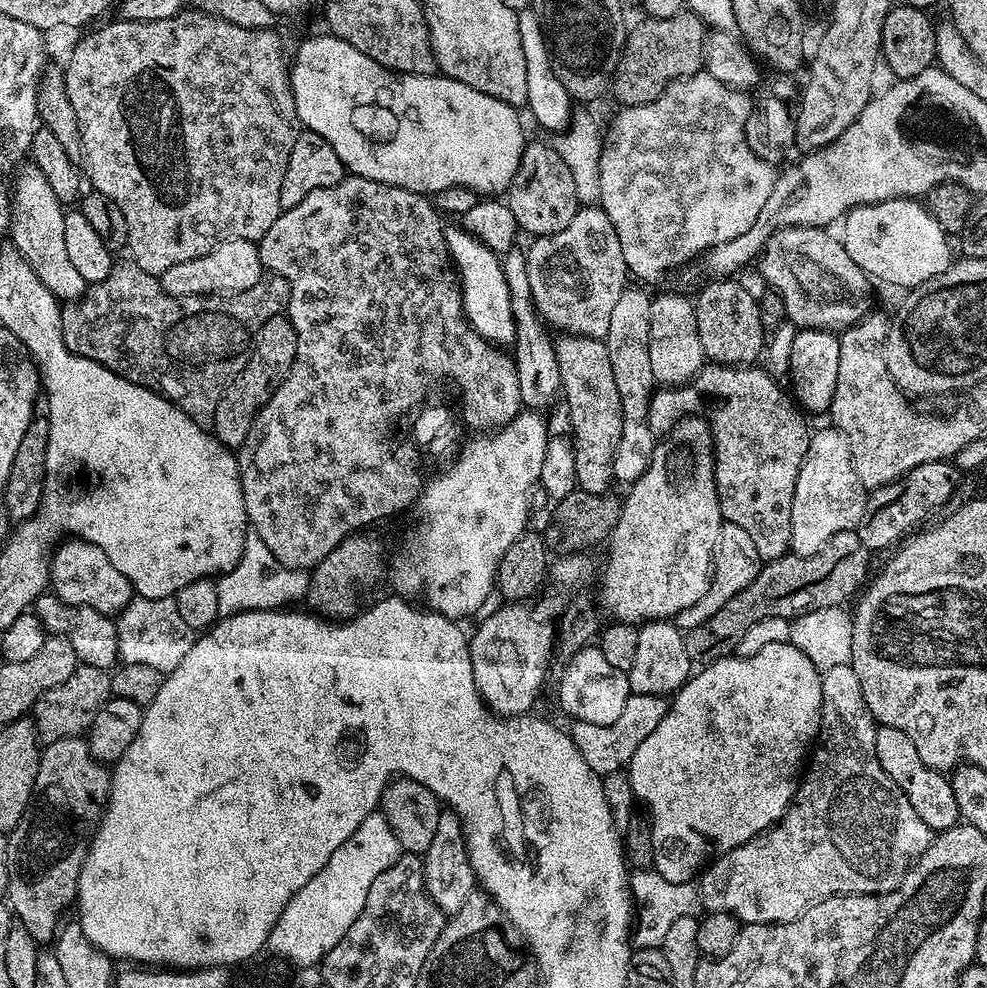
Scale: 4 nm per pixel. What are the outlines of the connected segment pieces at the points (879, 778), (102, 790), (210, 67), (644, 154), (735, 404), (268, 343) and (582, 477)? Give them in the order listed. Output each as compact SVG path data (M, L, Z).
M851 663L831 667L822 673L820 681L820 730L810 763L796 789L796 797L784 817L767 832L724 856L717 856L703 869L698 887L705 913L729 912L741 925L785 924L801 916L819 900L831 896L880 896L899 886L920 855L932 845L932 828L918 818L906 794L894 786L890 774L886 774L878 762L874 750L878 725L862 698L862 685L858 683L858 674L854 674Z
M71 736L43 745L32 800L7 837L6 903L11 915L18 921L19 927L24 928L26 934L30 934L30 938L36 940L37 945L48 946L55 941L65 919L64 911L70 908L76 899L76 883L80 877L80 867L84 864L88 848L92 844L92 834L96 831L96 825L104 817L104 808L108 805L108 792L111 789L112 778L109 769L92 757L87 739Z
M185 10L174 18L162 18L154 22L117 18L113 24L98 29L93 36L82 37L62 71L70 106L74 106L74 114L78 114L78 130L82 134L84 147L82 168L87 183L89 180L95 191L118 202L128 227L127 251L132 252L131 259L142 270L158 278L170 270L170 266L178 266L178 262L190 262L190 258L202 258L210 254L210 250L218 247L223 240L259 242L266 230L274 226L282 211L280 195L286 162L290 162L290 150L294 150L294 142L302 131L298 110L294 106L290 64L287 59L284 61L284 44L276 30L234 26L225 20L205 16L199 10Z
M703 70L684 79L675 80L664 94L660 95L654 102L646 104L627 105L612 124L610 136L606 138L603 151L600 156L600 177L602 178L602 194L600 195L599 207L603 208L605 214L614 222L618 242L622 246L622 258L626 262L629 273L640 280L660 280L667 272L672 272L675 268L680 268L683 264L688 264L692 259L701 254L709 252L711 248L719 244L730 242L732 238L738 238L740 234L746 234L750 226L762 214L762 206L766 206L770 194L774 191L777 169L769 160L763 160L757 152L748 144L746 138L746 126L748 119L752 116L754 102L750 100L749 93L741 89L734 89L719 82L708 72Z
M705 363L700 372L689 384L683 386L664 386L659 390L653 391L652 401L648 407L648 425L653 434L666 434L677 424L680 419L689 414L704 414L709 424L712 425L712 446L716 453L716 489L718 490L718 502L720 509L727 523L734 526L742 526L746 534L754 542L754 550L758 550L761 561L777 560L779 556L789 555L792 547L792 535L790 534L790 510L794 506L794 486L798 482L798 470L802 470L804 455L808 449L810 439L810 427L804 419L805 413L794 403L793 397L787 391L779 388L781 386L771 376L769 376L760 366L733 366L731 364Z
M284 314L269 316L256 336L252 351L248 353L246 366L231 380L228 389L220 395L220 401L214 410L214 418L210 425L217 440L233 450L239 450L242 447L262 406L270 402L278 386L282 386L282 382L290 374L297 350L298 334L294 330L292 321Z
M560 334L555 337L554 345L558 354L558 370L560 371L560 387L562 389L562 400L568 403L568 420L572 423L572 432L570 439L575 447L574 452L574 470L576 471L576 482L579 491L589 492L590 494L602 494L608 492L610 486L608 483L613 483L614 477L612 474L612 463L614 462L614 454L618 450L618 442L622 438L622 422L624 415L622 414L622 398L618 396L618 385L614 382L614 369L610 367L610 350L604 340L595 340L589 336L570 336Z

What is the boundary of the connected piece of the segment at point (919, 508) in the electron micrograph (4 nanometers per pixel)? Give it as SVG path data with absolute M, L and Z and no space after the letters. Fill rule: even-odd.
M939 460L915 468L909 475L887 488L873 491L870 504L871 507L873 504L876 509L873 512L871 509L854 529L858 538L862 538L862 546L866 546L869 553L876 554L883 548L890 547L891 544L899 545L909 533L919 529L925 523L923 520L931 512L938 511L951 496L955 497L961 483L962 473L955 463Z

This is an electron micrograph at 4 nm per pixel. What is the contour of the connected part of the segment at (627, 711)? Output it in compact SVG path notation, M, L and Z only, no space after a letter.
M631 695L622 706L622 715L610 726L594 726L590 722L575 721L570 728L570 735L578 754L586 758L586 766L594 770L601 778L611 772L627 769L629 762L634 758L634 750L646 742L646 737L658 727L658 722L668 713L669 701L662 696Z

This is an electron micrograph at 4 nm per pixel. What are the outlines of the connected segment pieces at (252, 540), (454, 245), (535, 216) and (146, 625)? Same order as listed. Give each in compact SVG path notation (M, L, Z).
M254 534L249 535L248 540L244 543L242 550L242 558L229 572L223 573L216 580L216 589L218 590L218 610L221 617L233 616L236 612L253 612L254 610L284 610L295 600L303 601L308 595L308 577L309 573L302 568L291 568L282 562L278 562L278 558L274 558L274 554L270 554L270 546L266 546L266 542L262 542L262 538L258 538Z
M463 226L445 227L444 237L448 243L448 255L452 257L453 265L458 271L468 325L489 344L511 345L516 338L516 323L512 313L510 286L506 286L506 274L501 257Z
M536 140L525 143L524 153L518 162L518 170L510 182L506 193L506 203L510 214L514 214L517 229L529 232L529 237L558 234L574 222L576 211L581 208L578 193L574 191L574 178L577 173L562 162L562 154L552 148L551 143Z
M167 596L162 599L133 597L131 603L117 615L115 621L120 660L126 664L153 667L164 675L178 668L196 639L196 630L183 621L175 597Z

